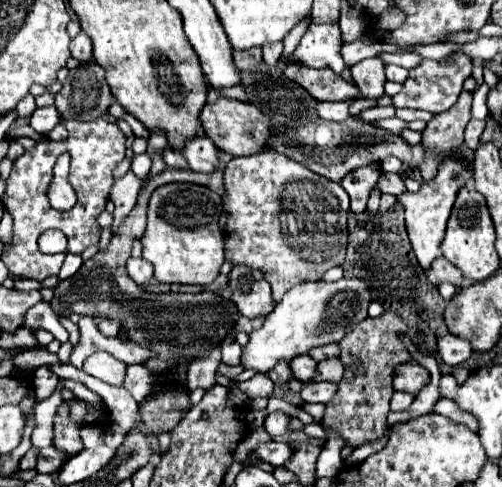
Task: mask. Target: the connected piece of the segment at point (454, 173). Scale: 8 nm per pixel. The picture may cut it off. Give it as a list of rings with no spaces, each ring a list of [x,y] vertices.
[[[446,157],[438,167],[436,177],[430,183],[424,183],[418,193],[398,195],[398,201],[404,205],[404,211],[406,211],[406,229],[408,229],[408,237],[410,237],[414,255],[416,255],[418,263],[424,267],[424,271],[428,271],[432,261],[442,255],[440,245],[442,245],[442,239],[444,239],[450,209],[454,205],[458,189],[464,187],[470,181],[470,177],[472,177],[470,167],[466,167],[464,163],[458,163],[456,157],[450,157],[450,159]]]

